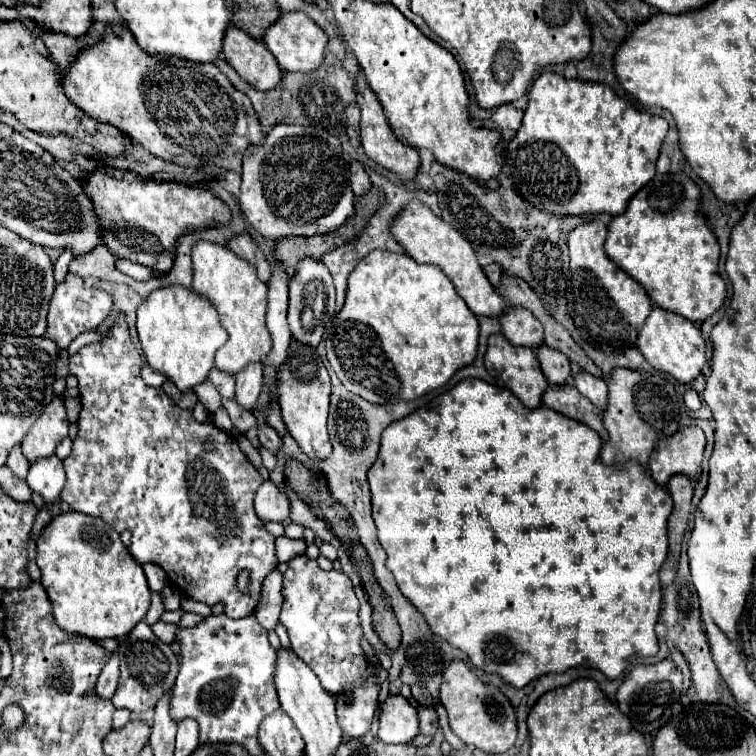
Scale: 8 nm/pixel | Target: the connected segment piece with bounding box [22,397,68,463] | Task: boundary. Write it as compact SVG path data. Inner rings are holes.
M54 397L54 401L46 407L46 413L36 419L28 435L22 439L22 453L30 463L44 457L52 457L56 445L64 437L68 437L66 411L62 399Z

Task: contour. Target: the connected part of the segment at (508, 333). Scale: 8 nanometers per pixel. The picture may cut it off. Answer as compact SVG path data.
M520 307L506 309L504 315L500 317L500 325L502 325L504 337L516 347L536 349L544 345L544 327L526 309L520 309Z

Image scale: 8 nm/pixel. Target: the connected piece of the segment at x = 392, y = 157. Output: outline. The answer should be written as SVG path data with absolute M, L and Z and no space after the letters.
M358 77L356 79L356 91L358 91L358 105L362 109L362 119L360 119L360 137L362 137L362 147L366 151L366 155L376 161L380 167L392 171L394 175L398 175L400 181L414 181L420 169L420 155L418 149L412 145L402 143L400 139L396 139L384 111L382 111L382 103L376 99L374 91L368 87L368 83Z

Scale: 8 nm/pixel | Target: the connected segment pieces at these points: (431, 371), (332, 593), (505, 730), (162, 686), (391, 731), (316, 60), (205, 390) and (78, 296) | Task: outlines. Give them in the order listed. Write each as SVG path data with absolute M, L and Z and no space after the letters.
M372 251L348 277L346 303L326 335L328 361L342 385L370 403L398 403L442 387L458 369L470 365L478 353L480 325L458 295L452 281L436 265L420 265L406 253Z
M304 555L292 557L288 565L282 585L284 603L280 621L288 631L292 649L308 663L322 687L334 697L340 695L340 691L350 691L350 687L364 683L364 679L372 679L374 669L360 643L364 637L358 619L360 605L348 575L336 569L324 571L314 559L306 559Z
M456 659L444 671L444 683L440 687L440 703L448 713L452 731L472 749L484 753L506 753L516 741L516 713L504 693L494 685L484 685L476 673Z
M142 621L134 627L134 631L120 643L120 683L112 697L116 709L128 709L132 713L144 713L154 709L156 703L164 697L164 693L174 685L178 675L178 657L170 649L170 645L162 643L152 629Z
M388 695L380 711L378 739L384 743L410 743L418 735L416 709L402 695Z
M284 13L264 35L264 45L272 51L276 57L278 65L284 71L298 71L298 73L308 73L316 71L324 63L324 49L328 45L326 33L312 23L312 19L304 13Z
M206 379L204 383L200 383L194 391L196 391L200 403L202 403L208 411L218 411L218 409L222 409L222 397L220 397L220 393L216 391L216 387L214 387L208 379Z
M68 275L64 279L64 283L56 285L56 291L52 295L50 309L48 309L46 337L54 339L58 343L58 349L66 349L80 333L96 329L104 321L104 317L108 315L110 309L112 309L112 299L110 299L108 293L104 293L96 287L88 287L76 275Z

